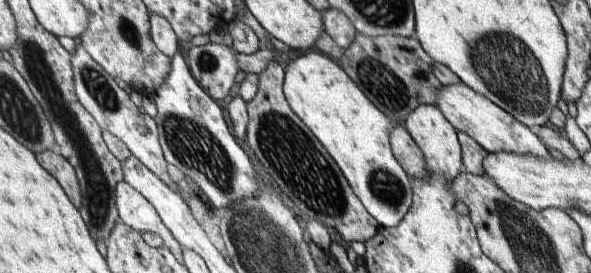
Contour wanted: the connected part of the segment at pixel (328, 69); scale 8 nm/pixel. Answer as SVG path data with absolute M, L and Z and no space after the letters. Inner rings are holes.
M323 52L303 54L284 69L285 95L295 114L326 147L379 226L397 226L413 204L413 180L395 158L391 146L395 124L371 102L346 70Z

